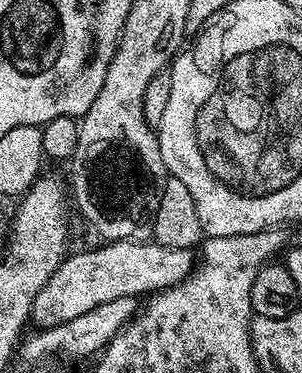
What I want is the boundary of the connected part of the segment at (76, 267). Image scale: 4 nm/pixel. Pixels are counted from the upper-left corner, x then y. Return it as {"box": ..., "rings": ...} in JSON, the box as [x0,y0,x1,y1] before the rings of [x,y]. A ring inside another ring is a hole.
{"box":[31,241,178,328],"rings":[[[113,241],[108,245],[101,245],[98,251],[81,251],[78,255],[70,254],[61,260],[61,264],[49,280],[45,282],[43,290],[33,298],[31,312],[32,322],[37,322],[38,328],[58,327],[71,317],[84,311],[90,311],[94,303],[105,303],[115,297],[132,295],[140,296],[140,279],[149,279],[154,275],[161,285],[172,285],[178,282],[176,259],[178,252],[169,247],[157,247],[157,259],[145,245],[134,246],[132,242]],[[133,247],[137,247],[133,251]]]}

